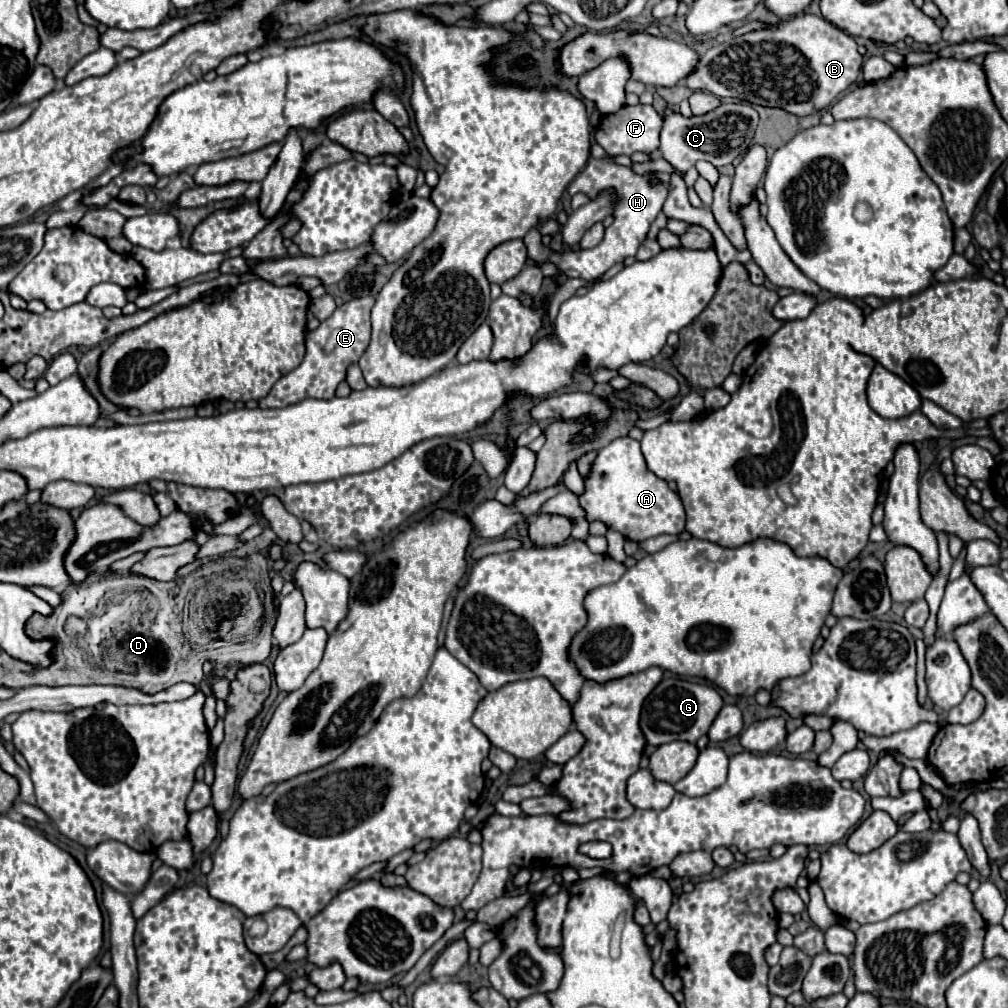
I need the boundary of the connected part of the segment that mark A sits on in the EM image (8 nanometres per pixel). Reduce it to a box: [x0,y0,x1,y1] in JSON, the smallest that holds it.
[579,437,685,543]

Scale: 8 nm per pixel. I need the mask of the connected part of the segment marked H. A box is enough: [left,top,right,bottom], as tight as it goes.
[551,157,669,281]

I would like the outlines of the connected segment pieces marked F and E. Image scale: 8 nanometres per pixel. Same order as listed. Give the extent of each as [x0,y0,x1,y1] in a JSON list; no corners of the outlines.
[[595,105,663,155],[259,295,375,409]]

